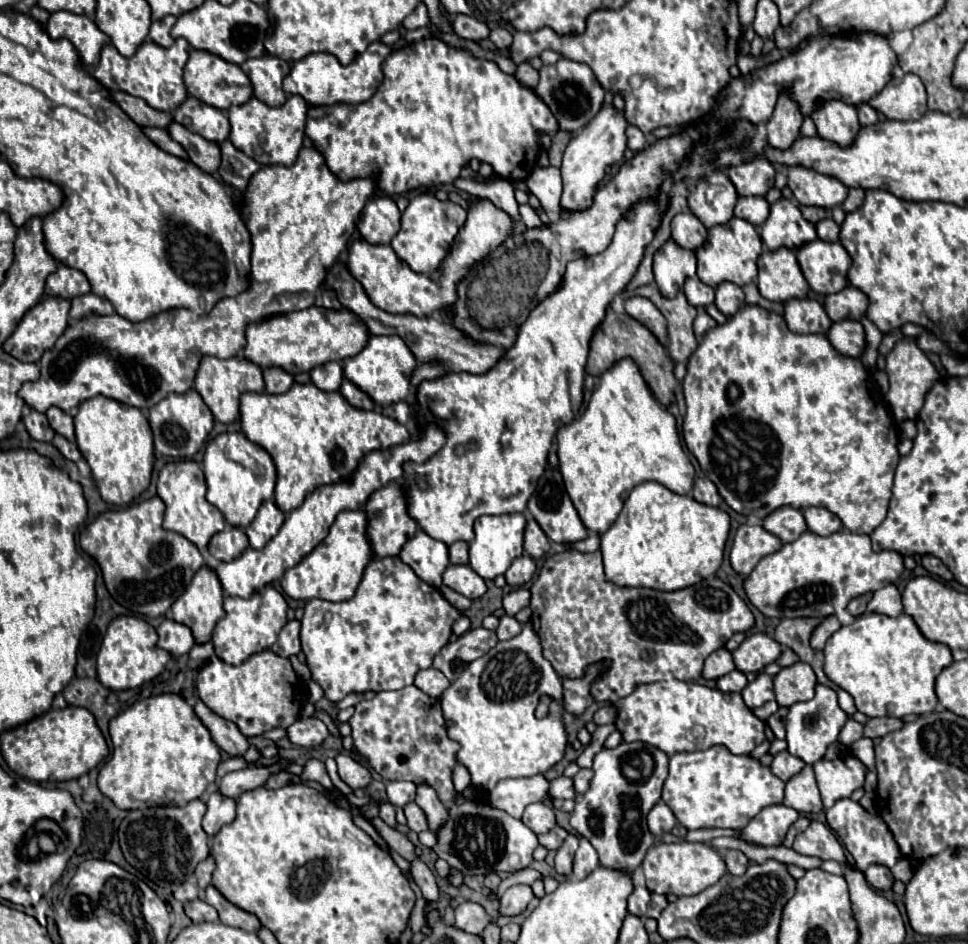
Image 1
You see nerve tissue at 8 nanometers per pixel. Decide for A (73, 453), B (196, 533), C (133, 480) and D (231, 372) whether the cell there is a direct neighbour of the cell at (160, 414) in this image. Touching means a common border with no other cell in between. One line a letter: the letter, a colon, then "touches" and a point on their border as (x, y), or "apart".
A: apart
B: touches (185, 458)
C: touches (151, 432)
D: touches (205, 403)

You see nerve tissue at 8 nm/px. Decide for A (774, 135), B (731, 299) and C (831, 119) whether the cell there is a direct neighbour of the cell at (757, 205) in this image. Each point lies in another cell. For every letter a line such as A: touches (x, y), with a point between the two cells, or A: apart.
A: apart
B: apart
C: apart

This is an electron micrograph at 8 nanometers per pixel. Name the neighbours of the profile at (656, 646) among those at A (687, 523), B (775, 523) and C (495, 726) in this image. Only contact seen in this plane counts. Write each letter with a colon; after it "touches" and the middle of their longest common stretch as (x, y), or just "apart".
A: touches (643, 585)
B: apart
C: touches (542, 650)

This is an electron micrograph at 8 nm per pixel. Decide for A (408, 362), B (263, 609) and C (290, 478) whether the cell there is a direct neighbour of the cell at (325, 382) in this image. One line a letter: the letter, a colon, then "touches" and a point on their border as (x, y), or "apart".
A: touches (342, 370)
B: apart
C: touches (322, 389)

